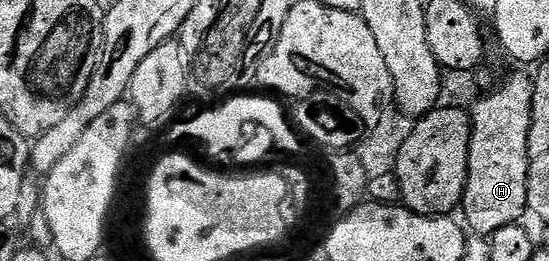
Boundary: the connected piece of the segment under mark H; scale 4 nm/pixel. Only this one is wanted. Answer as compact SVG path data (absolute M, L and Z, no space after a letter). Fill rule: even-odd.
M512 74L509 78L504 78L485 98L480 98L476 102L476 107L471 107L470 117L472 119L472 139L468 149L468 179L464 185L464 196L462 199L462 211L464 210L463 221L467 229L476 236L490 236L498 232L498 228L515 226L521 221L520 218L528 210L528 141L530 140L530 124L532 123L532 84L533 79L524 74Z

